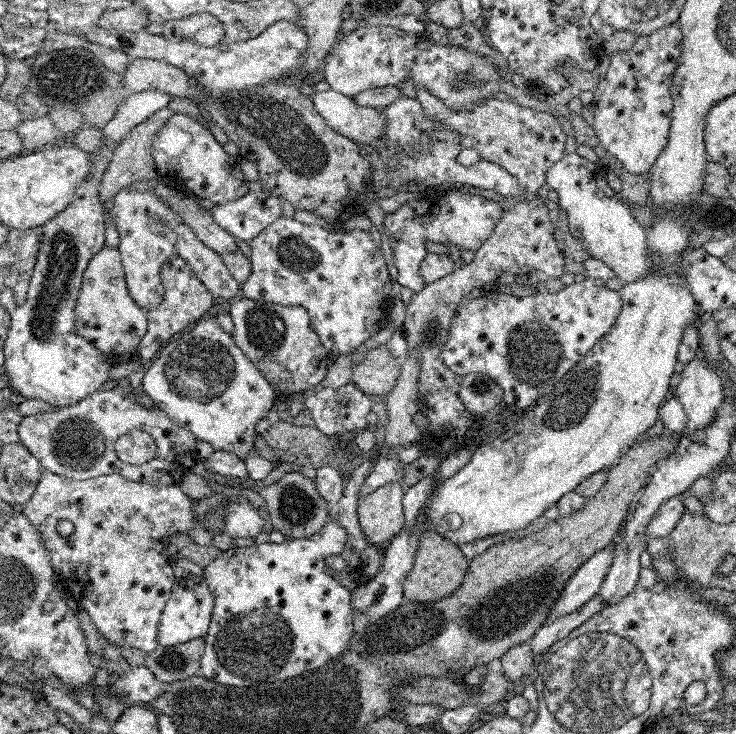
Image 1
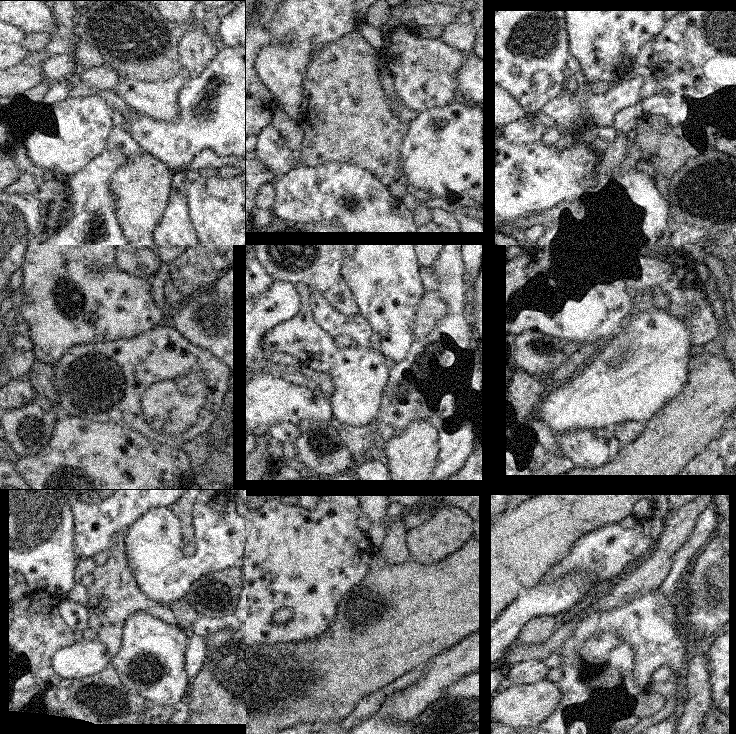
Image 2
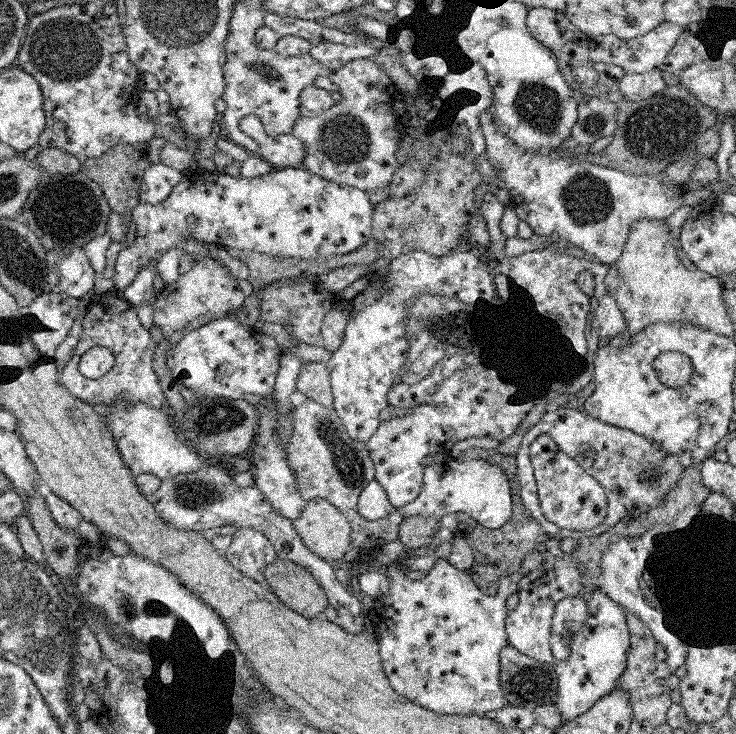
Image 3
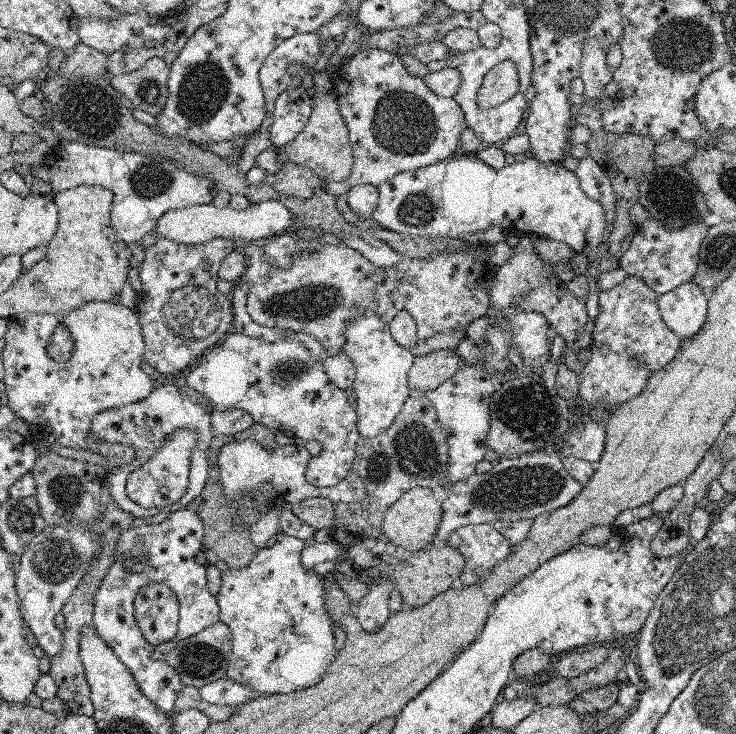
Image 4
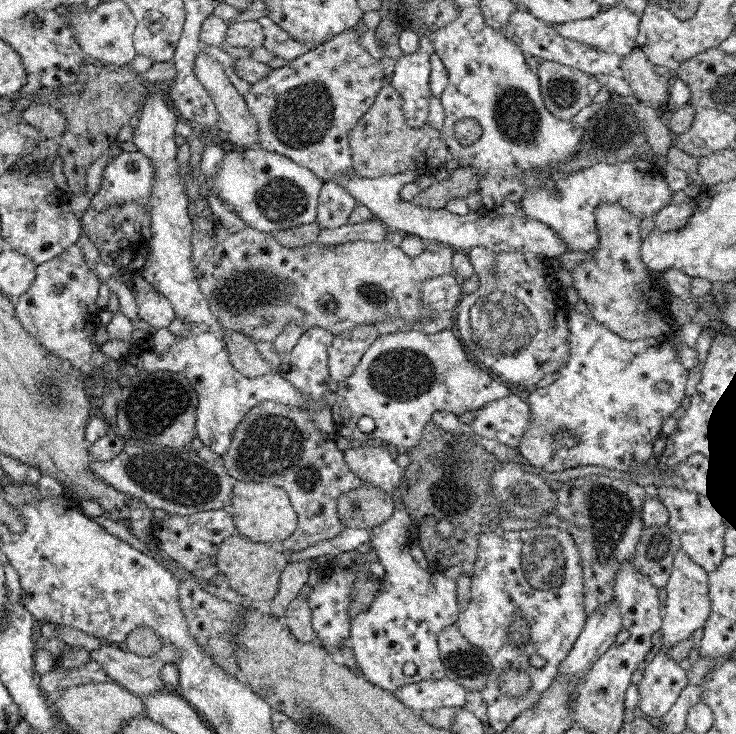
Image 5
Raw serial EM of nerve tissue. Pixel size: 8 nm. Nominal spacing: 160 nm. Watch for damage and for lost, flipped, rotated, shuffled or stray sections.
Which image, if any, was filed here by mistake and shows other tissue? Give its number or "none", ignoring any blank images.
none

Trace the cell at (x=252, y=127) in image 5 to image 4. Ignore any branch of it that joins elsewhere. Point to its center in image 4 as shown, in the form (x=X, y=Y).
(x=502, y=83)

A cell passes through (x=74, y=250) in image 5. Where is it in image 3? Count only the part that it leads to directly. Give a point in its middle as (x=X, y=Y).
(x=108, y=323)

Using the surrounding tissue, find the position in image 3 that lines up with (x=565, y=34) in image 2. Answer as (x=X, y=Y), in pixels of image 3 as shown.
(x=235, y=73)

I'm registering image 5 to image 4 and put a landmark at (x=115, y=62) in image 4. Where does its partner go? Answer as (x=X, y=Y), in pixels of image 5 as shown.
(x=595, y=74)

